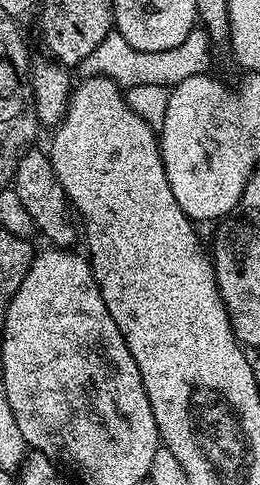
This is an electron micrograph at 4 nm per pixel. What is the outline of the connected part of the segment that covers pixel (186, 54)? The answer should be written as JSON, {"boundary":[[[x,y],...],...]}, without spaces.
{"boundary":[[[195,28],[186,40],[175,48],[164,49],[163,52],[147,52],[127,43],[124,36],[116,30],[109,32],[103,43],[84,58],[79,67],[84,77],[112,78],[119,86],[128,88],[141,84],[157,84],[168,88],[177,86],[183,80],[208,73],[213,60],[215,44],[203,28]]]}

